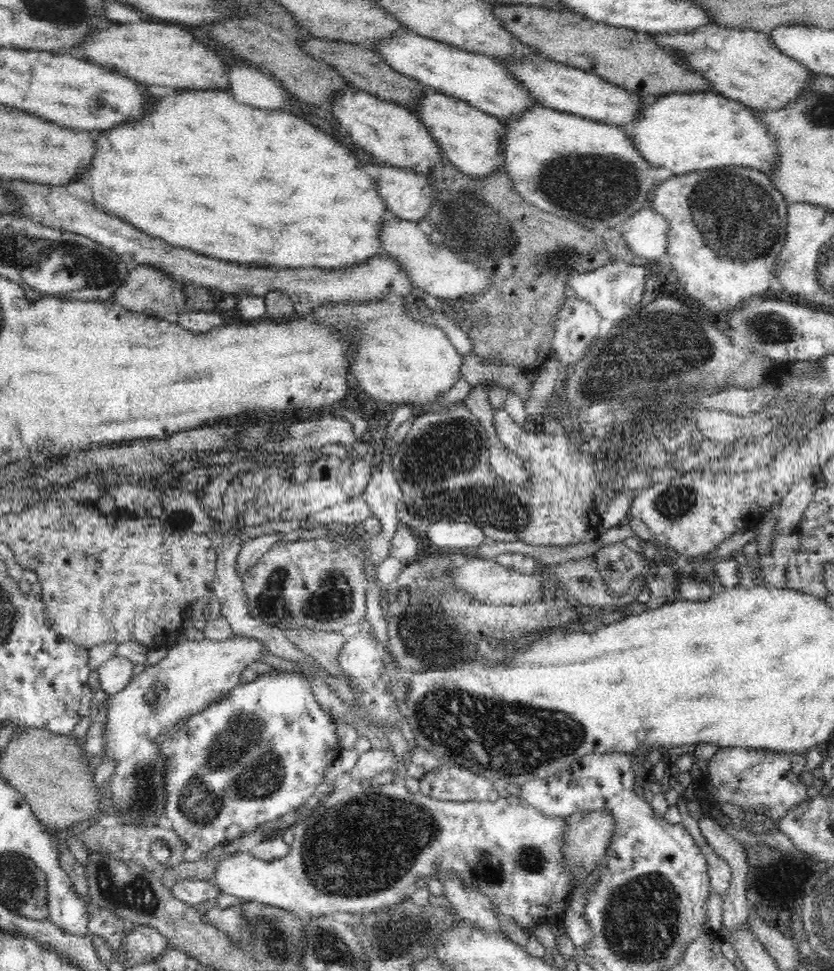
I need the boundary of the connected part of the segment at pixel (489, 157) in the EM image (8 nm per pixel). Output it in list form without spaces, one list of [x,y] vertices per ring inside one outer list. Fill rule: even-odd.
[[[429,90],[421,105],[414,112],[423,120],[426,128],[444,149],[445,158],[470,177],[486,178],[505,168],[507,151],[506,121],[470,106],[466,101]]]

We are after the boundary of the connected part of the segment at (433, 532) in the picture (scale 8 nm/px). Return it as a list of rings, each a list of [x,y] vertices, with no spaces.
[[[442,521],[430,524],[426,535],[438,551],[447,548],[478,548],[489,541],[480,527],[468,522]]]

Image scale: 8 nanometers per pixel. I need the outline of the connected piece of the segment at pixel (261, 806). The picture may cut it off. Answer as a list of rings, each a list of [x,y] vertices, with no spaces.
[[[274,669],[271,673],[261,674],[255,681],[241,683],[231,688],[223,697],[223,700],[208,706],[203,712],[198,712],[192,717],[188,717],[182,727],[163,731],[157,746],[162,759],[165,760],[163,785],[166,787],[166,806],[164,806],[164,810],[167,818],[172,821],[172,828],[190,847],[184,854],[185,861],[194,862],[207,851],[219,847],[221,843],[234,841],[245,832],[244,830],[252,831],[252,828],[258,826],[258,824],[276,820],[284,816],[284,814],[288,814],[288,812],[296,811],[302,804],[306,804],[308,798],[316,792],[318,784],[323,782],[326,768],[336,761],[342,748],[338,743],[336,722],[321,708],[312,692],[312,685],[303,673],[284,672]]]

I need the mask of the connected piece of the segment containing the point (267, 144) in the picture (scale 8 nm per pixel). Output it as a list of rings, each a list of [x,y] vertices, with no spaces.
[[[183,88],[162,90],[157,98],[155,109],[144,118],[131,123],[122,123],[108,131],[94,132],[96,154],[87,173],[83,174],[82,182],[91,187],[93,203],[103,211],[119,216],[126,223],[130,223],[140,231],[154,238],[162,238],[168,244],[184,246],[194,252],[202,252],[212,258],[250,264],[256,268],[302,268],[302,266],[316,266],[316,268],[342,268],[350,264],[362,264],[376,257],[386,255],[384,248],[380,248],[380,226],[388,216],[386,202],[380,198],[376,180],[362,170],[358,156],[344,144],[332,138],[329,124],[322,124],[315,120],[298,117],[289,110],[266,110],[249,104],[242,104],[235,100],[229,91],[190,91]]]

